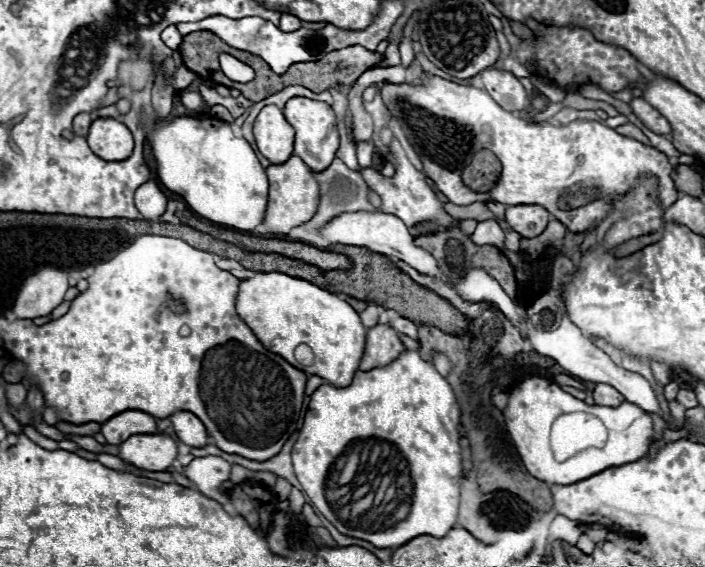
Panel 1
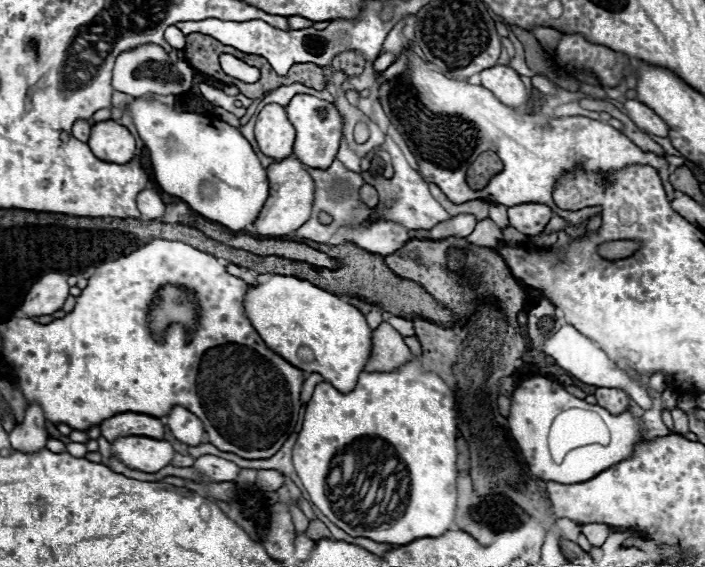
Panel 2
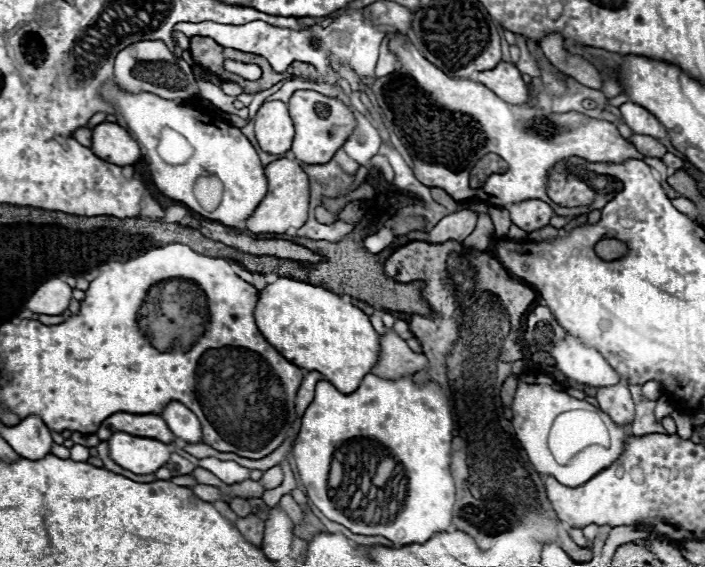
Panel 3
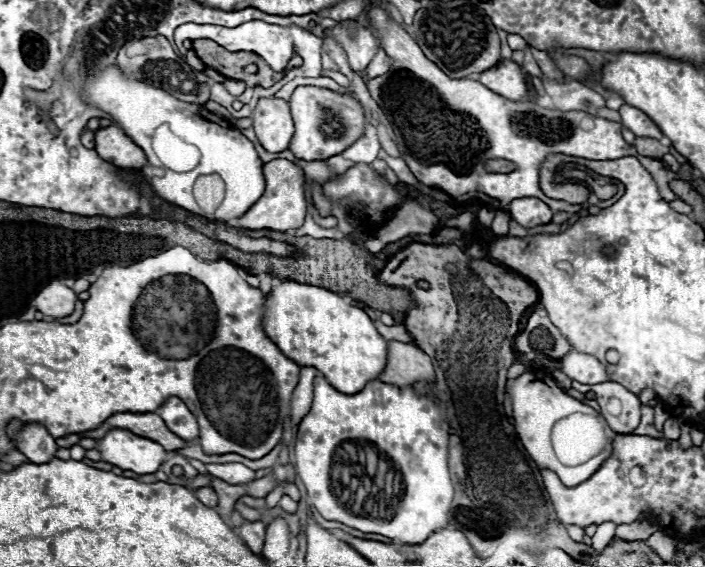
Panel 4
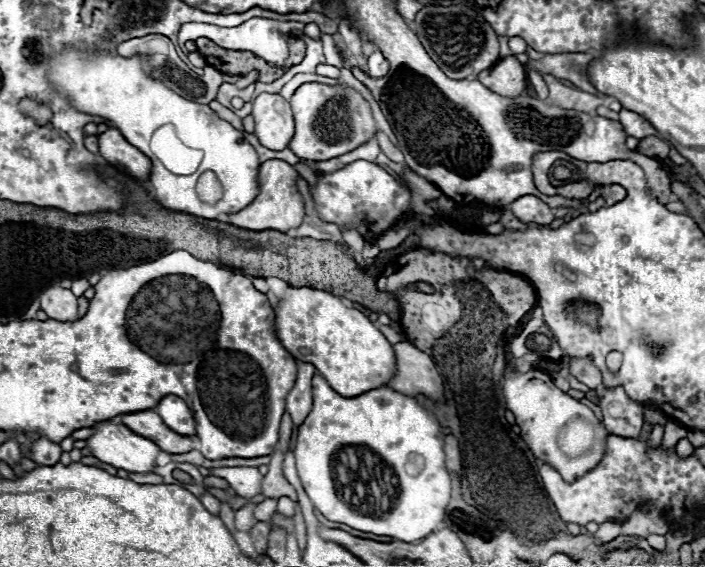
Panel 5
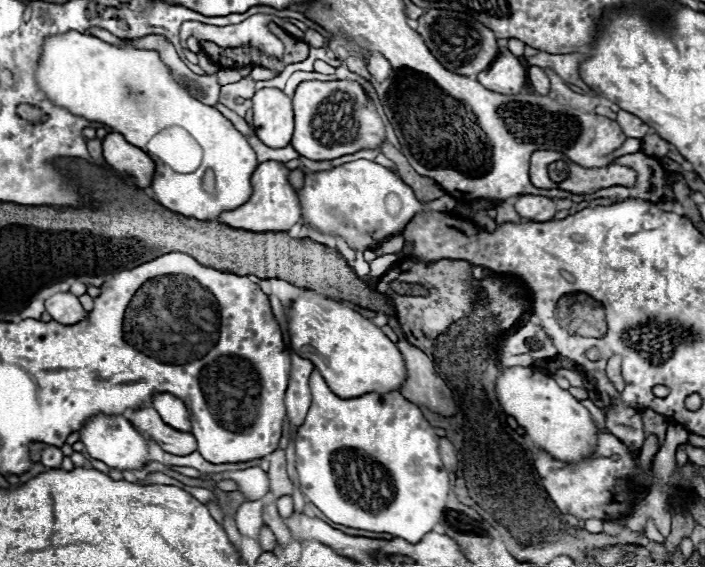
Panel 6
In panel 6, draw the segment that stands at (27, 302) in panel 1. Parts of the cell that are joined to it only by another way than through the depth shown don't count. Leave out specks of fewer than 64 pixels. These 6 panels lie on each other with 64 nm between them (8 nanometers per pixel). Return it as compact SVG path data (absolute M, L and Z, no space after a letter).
M70 292L52 294L44 302L44 308L52 316L52 320L56 320L60 324L76 324L86 316L86 312L82 310L78 298L74 294L70 294Z

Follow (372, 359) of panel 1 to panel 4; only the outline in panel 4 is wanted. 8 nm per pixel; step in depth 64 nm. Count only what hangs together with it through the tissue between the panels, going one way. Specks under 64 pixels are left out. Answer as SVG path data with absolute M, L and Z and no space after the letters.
M388 340L388 362L384 372L378 376L382 382L408 386L418 380L434 382L434 368L430 358L412 344Z

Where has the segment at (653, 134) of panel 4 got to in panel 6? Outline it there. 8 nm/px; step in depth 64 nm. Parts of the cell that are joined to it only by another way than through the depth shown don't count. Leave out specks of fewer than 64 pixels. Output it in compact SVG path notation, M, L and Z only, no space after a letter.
M620 110L620 112L618 112L616 122L622 126L622 130L624 130L624 134L626 134L628 138L638 138L638 140L642 140L646 134L650 134L650 126L644 124L638 116L634 116L634 114L626 112L626 110Z

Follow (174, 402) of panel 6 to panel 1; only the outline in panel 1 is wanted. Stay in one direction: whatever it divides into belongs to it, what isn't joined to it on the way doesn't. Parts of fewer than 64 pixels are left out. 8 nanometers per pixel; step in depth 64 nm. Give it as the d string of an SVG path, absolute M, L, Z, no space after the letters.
M180 410L180 412L174 412L170 416L170 420L172 420L172 426L174 426L176 436L184 444L188 444L192 448L202 448L202 446L210 444L210 436L208 436L204 424L194 414Z

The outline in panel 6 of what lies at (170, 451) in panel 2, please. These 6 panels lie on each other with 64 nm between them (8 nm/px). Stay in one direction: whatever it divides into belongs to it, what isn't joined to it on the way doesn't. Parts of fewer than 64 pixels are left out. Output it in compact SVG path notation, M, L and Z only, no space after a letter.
M98 414L94 418L90 418L84 426L82 426L82 436L80 440L86 446L86 452L96 458L102 460L104 464L108 464L110 468L120 468L120 470L142 470L148 462L150 462L150 446L148 440L126 420L126 416L118 414L118 416L104 416Z

